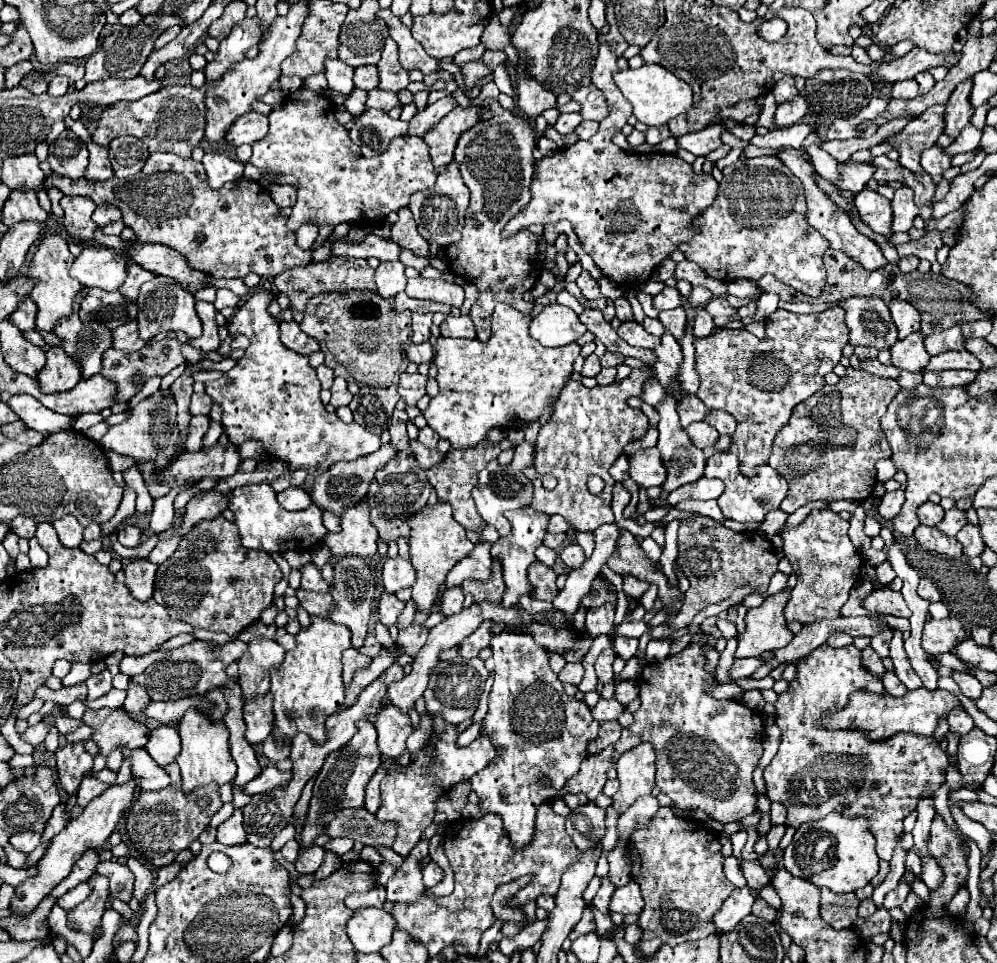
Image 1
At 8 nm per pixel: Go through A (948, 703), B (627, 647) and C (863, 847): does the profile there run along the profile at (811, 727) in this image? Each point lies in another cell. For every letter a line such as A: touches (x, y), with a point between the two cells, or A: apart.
A: touches (861, 731)
B: apart
C: touches (848, 817)

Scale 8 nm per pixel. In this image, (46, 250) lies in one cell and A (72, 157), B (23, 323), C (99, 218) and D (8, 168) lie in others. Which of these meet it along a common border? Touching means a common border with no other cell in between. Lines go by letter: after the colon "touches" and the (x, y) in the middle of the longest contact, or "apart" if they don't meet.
A: apart
B: touches (36, 309)
C: apart
D: apart

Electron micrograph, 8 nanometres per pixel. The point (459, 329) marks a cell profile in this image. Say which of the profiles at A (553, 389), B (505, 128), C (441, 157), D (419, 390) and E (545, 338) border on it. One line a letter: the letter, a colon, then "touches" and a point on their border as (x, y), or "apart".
A: touches (457, 337)
B: touches (473, 325)
C: apart
D: apart
E: apart

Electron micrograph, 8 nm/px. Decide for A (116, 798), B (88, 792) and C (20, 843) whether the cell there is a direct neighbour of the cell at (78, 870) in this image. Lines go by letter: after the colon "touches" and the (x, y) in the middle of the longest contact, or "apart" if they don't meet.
A: touches (73, 865)
B: apart
C: apart

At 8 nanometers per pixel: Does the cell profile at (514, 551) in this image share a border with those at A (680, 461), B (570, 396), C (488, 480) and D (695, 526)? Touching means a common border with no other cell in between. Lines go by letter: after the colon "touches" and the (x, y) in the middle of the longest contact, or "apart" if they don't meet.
A: apart
B: touches (540, 510)
C: touches (514, 509)
D: apart

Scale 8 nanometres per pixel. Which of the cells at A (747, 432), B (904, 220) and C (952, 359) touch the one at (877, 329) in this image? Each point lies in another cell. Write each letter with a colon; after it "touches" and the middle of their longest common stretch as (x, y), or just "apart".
A: touches (845, 322)
B: apart
C: apart

